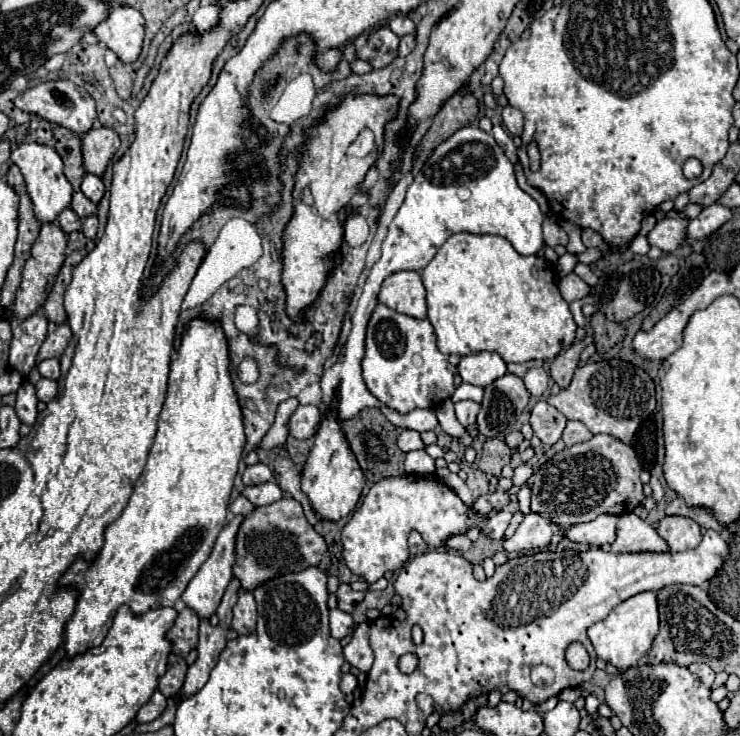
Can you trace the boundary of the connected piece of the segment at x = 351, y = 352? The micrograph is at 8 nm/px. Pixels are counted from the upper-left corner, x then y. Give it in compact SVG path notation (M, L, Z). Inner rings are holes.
M466 125L446 141L442 141L434 153L424 163L422 171L414 177L412 185L406 191L404 205L396 213L394 221L388 227L388 235L382 245L382 257L372 267L358 305L352 313L352 329L346 341L334 351L334 365L322 375L322 395L324 409L332 409L332 399L338 389L338 419L346 421L358 415L364 407L380 407L390 423L404 429L432 431L438 425L438 419L432 409L414 409L406 415L390 411L366 389L362 381L362 357L364 357L364 333L368 319L378 305L378 291L386 277L398 271L416 271L420 273L444 245L444 241L454 233L490 233L506 237L512 247L522 255L536 255L542 247L542 221L544 213L538 207L538 201L522 191L516 183L514 165L498 147L492 135L486 131ZM457 187L457 195L456 195ZM459 197L459 199L458 199Z

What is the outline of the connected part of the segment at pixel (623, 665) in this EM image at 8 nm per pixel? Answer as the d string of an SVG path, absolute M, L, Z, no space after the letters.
M644 591L622 601L618 607L612 609L612 613L606 619L594 623L588 629L588 639L592 641L600 659L604 659L606 663L612 663L618 671L626 671L638 665L638 661L650 651L652 641L658 635L658 623L660 619L658 619L656 593Z

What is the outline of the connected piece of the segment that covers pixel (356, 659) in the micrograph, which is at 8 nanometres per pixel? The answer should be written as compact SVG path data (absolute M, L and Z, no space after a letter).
M368 623L356 625L350 643L344 647L344 657L346 657L346 661L348 661L352 667L360 669L362 673L368 673L370 667L372 667L372 663L374 663L374 653L372 653L372 649L370 649L370 645L368 645L368 633L370 633Z

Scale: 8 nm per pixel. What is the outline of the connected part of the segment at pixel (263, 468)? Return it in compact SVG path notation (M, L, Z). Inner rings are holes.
M256 463L252 467L246 467L244 471L244 485L260 485L260 483L266 483L274 477L272 469L264 463Z

